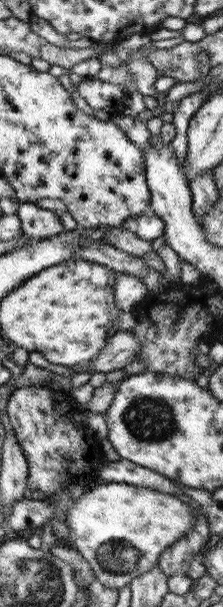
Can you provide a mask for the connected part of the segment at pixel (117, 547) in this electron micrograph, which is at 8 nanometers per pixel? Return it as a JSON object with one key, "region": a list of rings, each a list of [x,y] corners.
{"region":[[[106,482],[104,484],[87,483],[84,493],[74,499],[65,513],[64,525],[73,536],[71,546],[78,551],[94,573],[97,584],[102,588],[120,589],[137,576],[140,576],[157,565],[158,558],[164,549],[174,545],[184,537],[194,525],[195,514],[185,498],[175,497],[158,490],[132,486],[123,482]]]}

